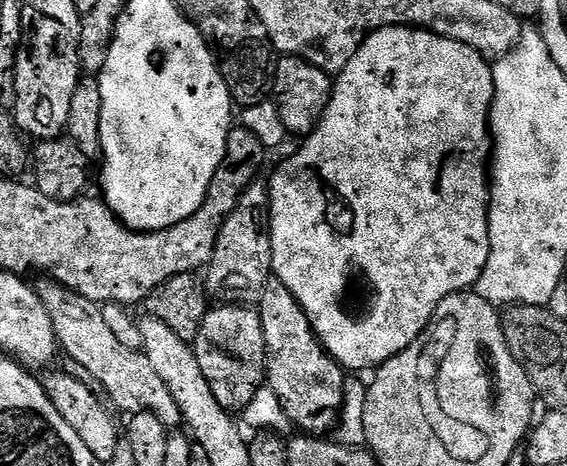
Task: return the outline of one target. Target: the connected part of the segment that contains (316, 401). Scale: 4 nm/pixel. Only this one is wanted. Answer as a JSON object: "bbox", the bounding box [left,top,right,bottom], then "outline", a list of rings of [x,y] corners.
{"bbox":[258,277,344,436],"outline":[[[273,277],[264,284],[258,300],[258,312],[267,351],[267,386],[278,397],[289,424],[297,427],[297,432],[327,436],[327,431],[331,427],[333,430],[340,422],[344,405],[344,368],[334,361],[334,357],[330,357],[314,333],[302,305],[298,305],[294,293],[290,293],[290,289],[286,289],[279,279]]]}

